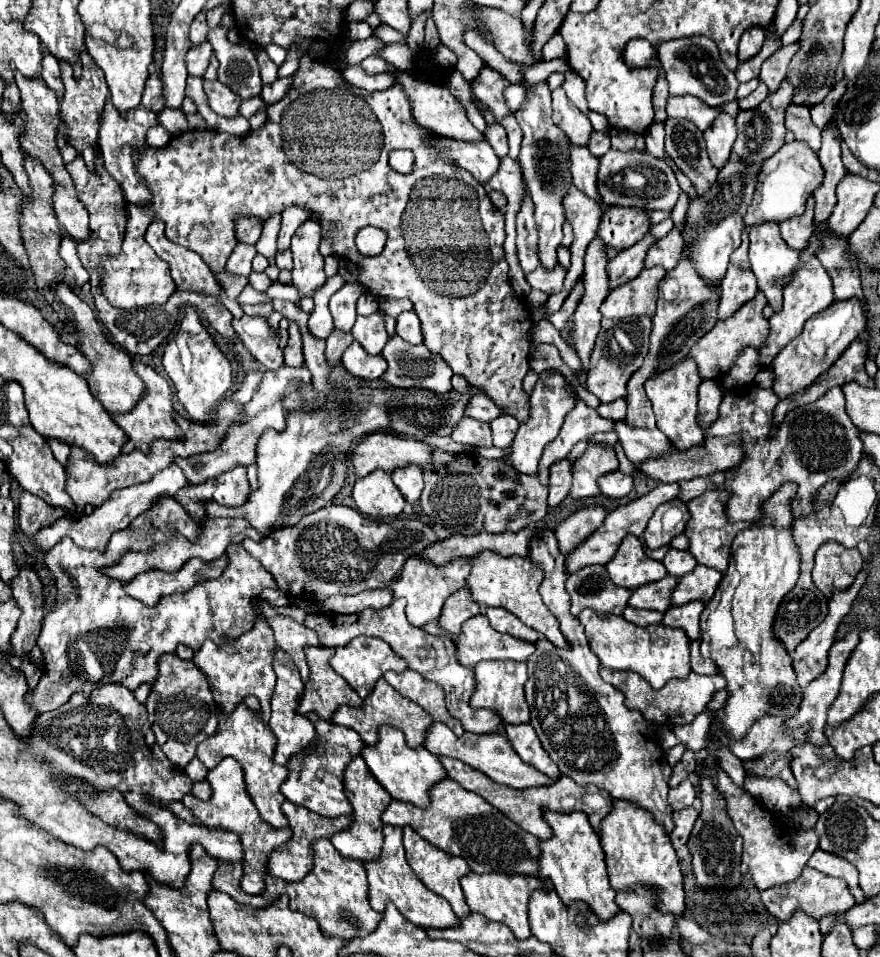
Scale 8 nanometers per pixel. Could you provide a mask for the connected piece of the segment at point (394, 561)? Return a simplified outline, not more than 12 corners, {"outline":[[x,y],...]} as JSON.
{"outline":[[333,504],[243,548],[289,596],[387,588],[437,534]]}

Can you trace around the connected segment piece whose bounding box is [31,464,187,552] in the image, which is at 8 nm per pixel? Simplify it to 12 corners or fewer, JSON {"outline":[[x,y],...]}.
{"outline":[[171,464],[145,484],[115,490],[91,514],[59,518],[31,540],[41,552],[63,536],[103,552],[111,534],[187,486]]}

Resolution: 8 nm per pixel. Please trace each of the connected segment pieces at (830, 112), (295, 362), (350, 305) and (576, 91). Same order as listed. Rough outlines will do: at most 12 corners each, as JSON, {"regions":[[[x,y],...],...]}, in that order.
{"regions":[[[839,80],[821,104],[811,108],[811,120],[827,130],[835,106],[845,94],[847,80]],[[289,324],[289,344],[285,346],[285,364],[303,366],[301,330]],[[347,282],[331,296],[335,328],[351,332],[363,294],[359,282]],[[567,72],[565,88],[577,98],[577,106],[585,102],[585,84],[575,72]]]}

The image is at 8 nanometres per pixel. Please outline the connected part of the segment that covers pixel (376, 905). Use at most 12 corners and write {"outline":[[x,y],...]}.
{"outline":[[383,826],[383,850],[363,864],[369,904],[391,900],[413,924],[451,928],[457,916],[415,876],[399,826]]}

